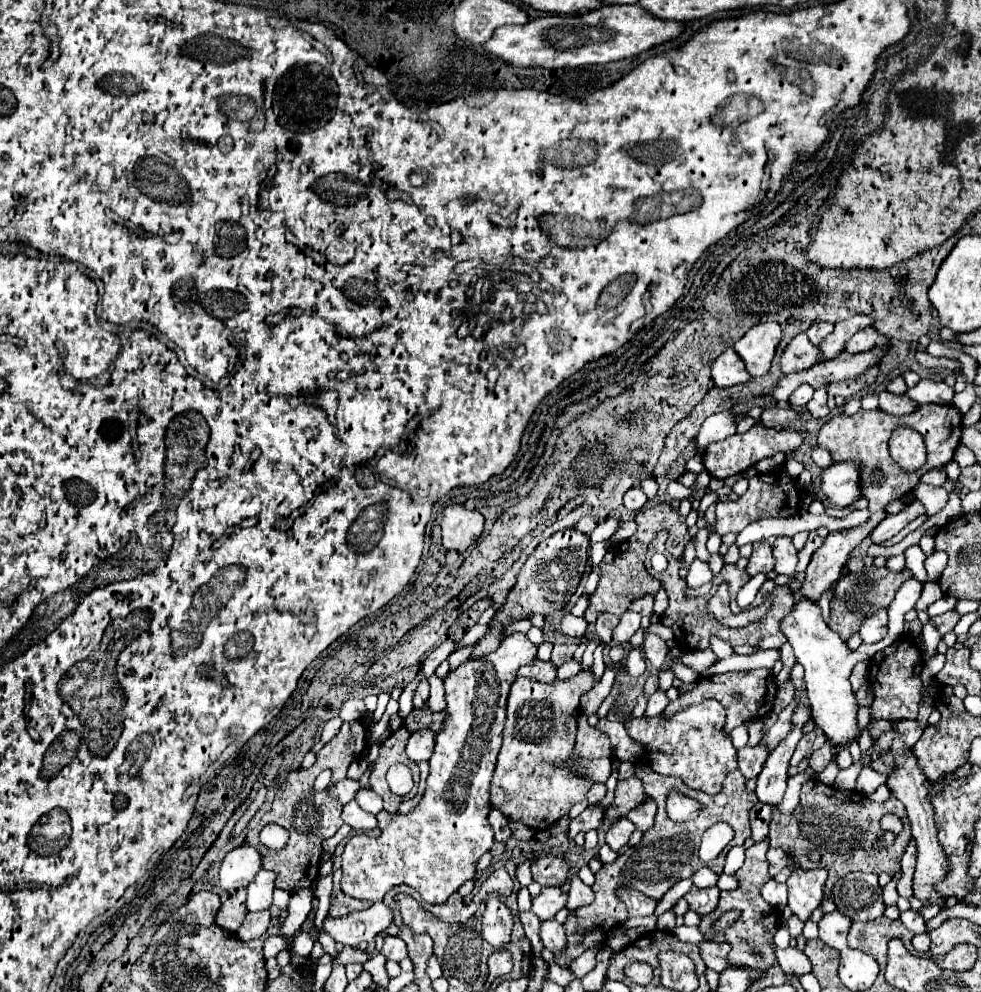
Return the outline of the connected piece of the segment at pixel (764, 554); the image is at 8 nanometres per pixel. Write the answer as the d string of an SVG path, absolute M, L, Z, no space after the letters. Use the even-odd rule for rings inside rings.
M755 542L753 544L753 554L749 558L749 564L745 568L745 572L749 576L755 576L759 572L767 574L773 570L773 554L771 554L771 546L767 542Z

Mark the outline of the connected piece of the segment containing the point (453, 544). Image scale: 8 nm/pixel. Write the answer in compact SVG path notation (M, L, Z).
M461 504L447 506L443 512L443 548L465 552L483 532L483 516Z

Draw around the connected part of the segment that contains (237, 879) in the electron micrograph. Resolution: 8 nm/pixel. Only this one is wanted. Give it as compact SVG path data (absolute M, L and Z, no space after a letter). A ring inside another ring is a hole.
M239 846L239 848L231 850L221 864L221 874L219 874L221 888L225 888L227 892L247 888L249 882L261 870L261 866L263 866L263 860L261 860L261 854L257 848Z

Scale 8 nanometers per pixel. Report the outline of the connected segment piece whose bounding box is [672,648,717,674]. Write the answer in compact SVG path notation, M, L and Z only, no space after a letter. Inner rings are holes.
M707 648L705 650L687 652L681 657L674 658L672 662L674 661L682 662L698 674L702 674L717 662L717 657L710 648Z

